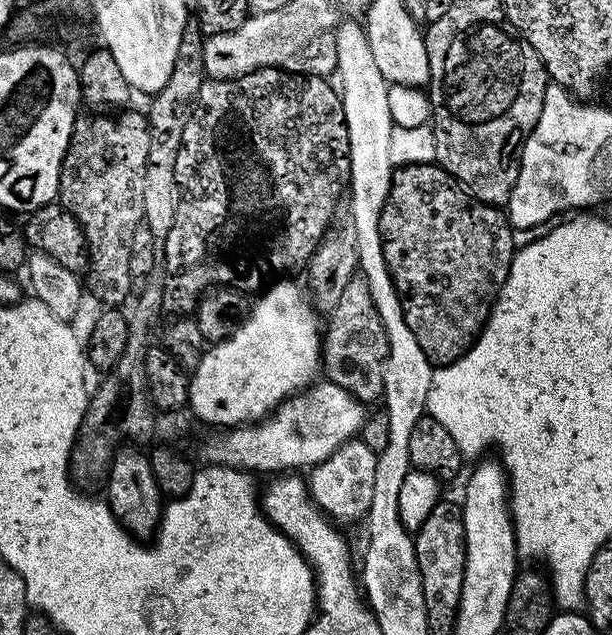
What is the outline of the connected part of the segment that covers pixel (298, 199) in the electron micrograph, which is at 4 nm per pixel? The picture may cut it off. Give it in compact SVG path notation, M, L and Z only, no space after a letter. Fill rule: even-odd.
M276 67L276 68L269 68L269 69L259 69L259 70L255 70L255 72L253 72L253 73L251 73L251 74L245 74L245 75L243 75L243 76L242 76L242 77L237 77L237 78L231 78L231 79L229 79L229 80L214 80L214 79L209 79L209 80L206 80L206 81L205 81L205 82L204 82L204 84L202 84L202 87L201 87L201 90L199 90L199 92L197 92L197 99L196 99L196 101L194 101L194 103L193 103L193 109L192 109L192 111L190 111L190 113L189 113L189 118L188 118L188 119L187 119L187 123L186 123L186 124L185 124L185 126L184 126L184 127L183 127L183 139L182 139L182 140L181 140L181 146L180 146L180 147L179 147L179 155L178 155L178 156L177 156L177 158L176 158L176 159L175 159L175 179L176 179L176 180L177 180L177 184L178 184L178 185L180 185L180 186L181 186L181 198L180 198L180 199L179 199L179 203L178 203L178 204L177 204L177 214L176 214L176 215L175 215L175 223L174 223L174 224L173 224L173 226L172 226L172 227L171 227L171 231L170 231L170 232L169 232L169 233L168 233L168 234L167 234L167 235L166 235L166 236L165 236L165 239L164 239L164 242L163 242L163 248L165 248L165 253L164 253L164 249L163 249L163 265L166 265L166 267L167 267L167 268L169 268L169 273L170 273L170 277L169 277L169 278L167 278L167 279L166 279L166 278L164 278L164 281L163 281L163 295L164 295L164 296L165 296L165 305L166 305L166 306L168 306L168 308L170 308L170 307L171 307L171 308L173 308L173 309L178 309L178 310L177 310L177 311L176 311L176 312L177 312L177 313L178 313L178 314L181 314L181 315L189 315L189 314L192 314L192 313L193 313L193 312L194 312L194 310L196 310L196 307L197 307L197 304L198 304L198 302L199 302L199 300L200 300L200 299L201 299L201 298L202 298L202 296L203 296L203 294L204 294L204 293L205 293L205 292L206 292L206 291L208 291L208 290L210 290L210 289L212 289L212 288L213 288L213 287L214 287L214 286L232 286L232 285L233 285L233 284L234 284L234 282L233 282L233 280L235 280L235 279L236 279L236 277L241 277L241 281L242 281L242 283L243 283L243 284L245 284L245 285L257 285L257 284L259 284L259 283L260 283L260 281L261 281L261 272L263 272L263 271L264 271L264 269L265 269L265 268L267 268L267 267L268 267L268 265L270 265L270 267L271 267L271 268L273 268L273 269L285 269L285 268L287 268L287 267L288 267L288 265L301 265L301 266L304 266L304 265L305 265L305 264L306 264L306 262L308 262L308 260L309 260L309 258L310 258L310 257L312 257L312 255L313 255L313 252L314 252L314 251L315 251L315 250L316 250L316 249L317 249L317 245L318 245L318 244L319 244L319 242L320 242L320 241L321 241L321 238L322 238L322 237L324 237L324 236L325 236L325 232L326 232L326 230L327 230L327 229L328 229L328 228L330 228L330 225L331 225L331 222L332 222L332 221L333 221L333 220L334 220L334 218L333 218L333 219L332 219L332 217L333 217L333 208L335 208L335 207L336 207L336 205L337 205L337 196L339 196L339 195L340 195L340 193L341 193L341 196L342 196L342 194L344 194L344 193L345 193L345 192L346 192L346 189L347 189L347 174L348 174L348 171L349 171L349 132L348 132L348 131L347 131L347 123L346 123L346 122L345 122L345 112L344 112L344 111L343 111L343 107L342 107L342 106L341 106L341 95L340 95L340 92L338 92L338 90L337 90L337 89L336 89L336 88L334 88L334 86L333 86L333 89L332 89L332 87L331 87L331 86L329 86L329 84L330 84L330 82L329 82L329 81L328 81L328 80L326 80L326 78L324 78L324 77L304 77L304 76L303 76L303 75L302 75L302 74L301 74L301 73L291 73L291 72L289 72L289 70L288 70L288 69L286 69L286 68L284 68L284 67ZM252 213L253 213L253 229L254 229L254 231L255 231L255 232L257 232L257 233L277 233L277 234L275 234L275 235L274 235L274 237L273 237L273 238L271 238L271 239L270 239L270 241L269 241L269 242L267 242L267 243L266 243L266 245L265 245L265 241L264 241L264 239L263 239L263 238L261 238L261 237L256 237L256 235L255 235L255 234L253 234L253 229L252 229L252 227L251 227L251 226L249 226L249 225L245 225L245 217L249 217L249 216L251 216L251 215L252 215Z

